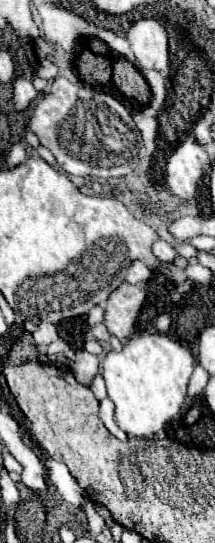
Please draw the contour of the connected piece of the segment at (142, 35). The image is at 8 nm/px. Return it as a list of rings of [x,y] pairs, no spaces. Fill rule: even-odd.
[[[159,19],[135,21],[127,31],[127,41],[137,57],[134,64],[140,72],[141,69],[157,69],[159,73],[169,71],[169,39]]]

